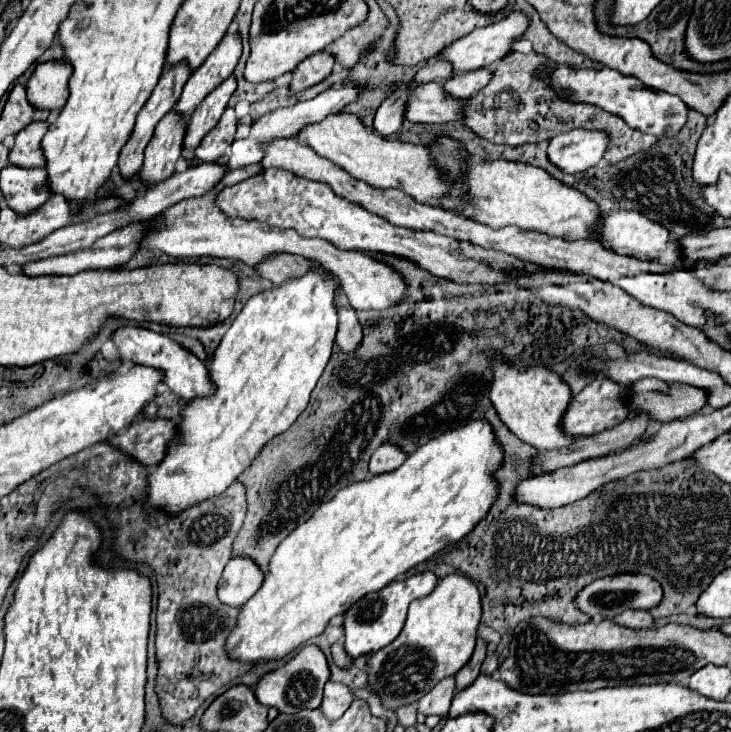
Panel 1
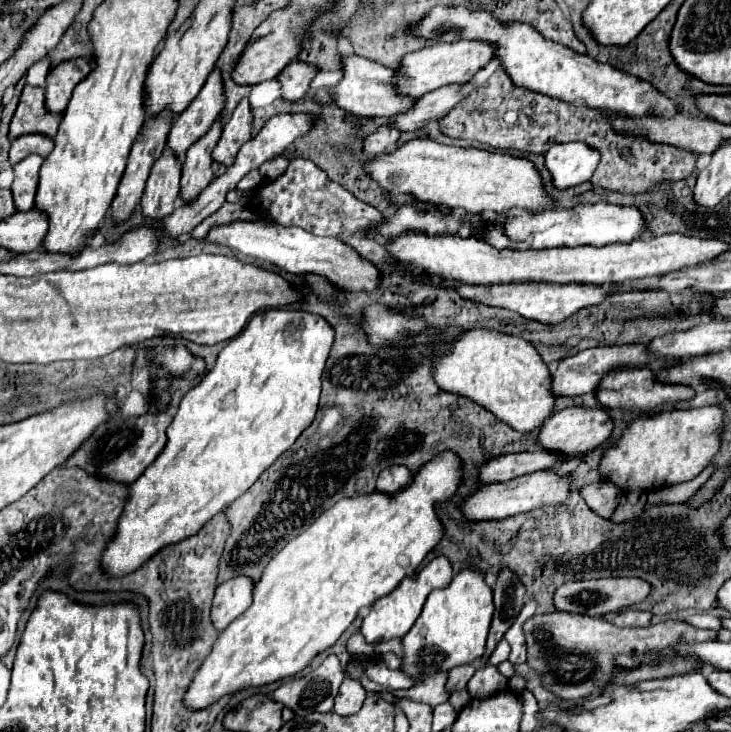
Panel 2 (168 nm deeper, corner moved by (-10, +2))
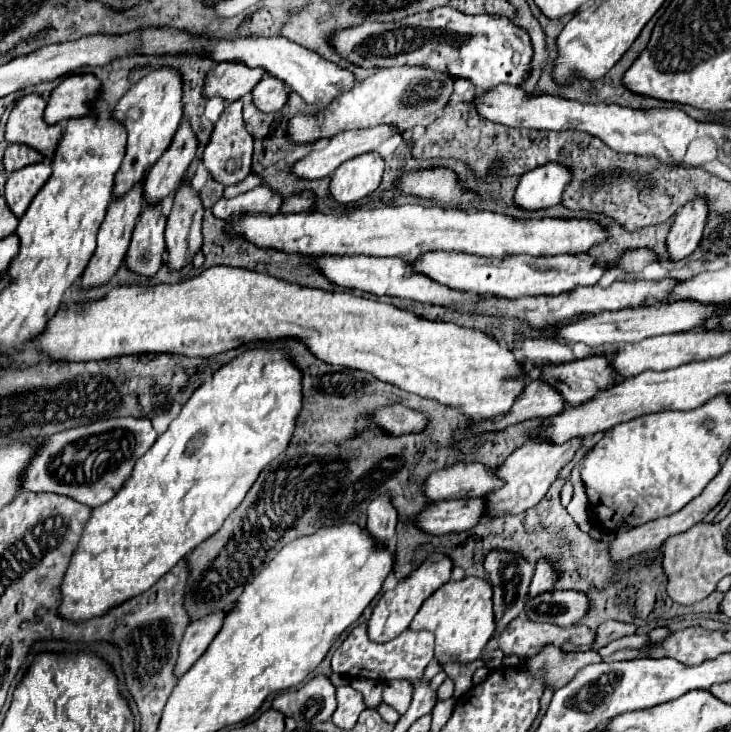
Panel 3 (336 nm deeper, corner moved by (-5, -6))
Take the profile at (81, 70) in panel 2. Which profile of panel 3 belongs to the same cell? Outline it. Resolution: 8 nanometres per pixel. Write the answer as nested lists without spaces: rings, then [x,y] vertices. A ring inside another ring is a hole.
[[[76,73],[62,79],[62,83],[50,93],[44,121],[60,123],[70,117],[82,117],[92,109],[98,97],[100,81],[92,73]]]

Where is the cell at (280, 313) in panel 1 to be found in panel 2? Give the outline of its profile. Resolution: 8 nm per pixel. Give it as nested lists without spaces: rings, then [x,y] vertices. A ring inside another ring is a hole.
[[[273,309],[255,315],[247,327],[223,347],[215,367],[179,403],[177,415],[167,427],[165,449],[143,475],[129,485],[129,495],[117,521],[115,535],[105,545],[99,559],[101,567],[111,577],[125,577],[143,567],[161,549],[197,535],[207,521],[241,497],[259,475],[295,443],[315,419],[321,373],[331,343],[333,329],[323,317]]]

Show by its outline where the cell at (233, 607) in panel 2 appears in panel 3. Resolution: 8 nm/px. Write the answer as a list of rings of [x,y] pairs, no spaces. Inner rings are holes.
[[[216,611],[216,613],[210,613],[208,617],[202,617],[188,625],[184,639],[180,643],[180,657],[178,657],[178,663],[174,669],[176,675],[186,673],[190,669],[190,665],[194,665],[200,659],[200,655],[208,649],[212,639],[222,629],[224,617],[226,617],[224,611]]]

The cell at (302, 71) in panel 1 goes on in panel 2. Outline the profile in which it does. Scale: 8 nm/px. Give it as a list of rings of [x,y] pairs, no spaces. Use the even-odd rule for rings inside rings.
[[[291,61],[279,75],[277,81],[281,83],[281,93],[283,99],[287,101],[299,101],[307,89],[311,79],[315,77],[317,69],[309,63],[301,63],[301,61]]]

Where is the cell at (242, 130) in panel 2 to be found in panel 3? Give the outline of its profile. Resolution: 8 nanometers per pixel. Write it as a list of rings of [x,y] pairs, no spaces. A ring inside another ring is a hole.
[[[242,99],[230,103],[226,107],[226,111],[222,113],[220,121],[214,125],[212,137],[204,149],[204,157],[202,163],[204,167],[210,171],[210,175],[222,183],[222,185],[236,185],[240,181],[244,181],[250,175],[250,163],[252,163],[252,145],[254,139],[246,129],[246,123],[242,119]]]

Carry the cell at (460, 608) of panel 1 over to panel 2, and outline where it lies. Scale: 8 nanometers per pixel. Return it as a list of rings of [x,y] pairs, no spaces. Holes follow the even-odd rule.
[[[475,569],[459,571],[445,589],[429,593],[419,619],[403,637],[405,657],[401,671],[423,681],[427,675],[449,671],[455,665],[473,663],[483,657],[493,611],[493,591],[485,583],[485,575]]]

